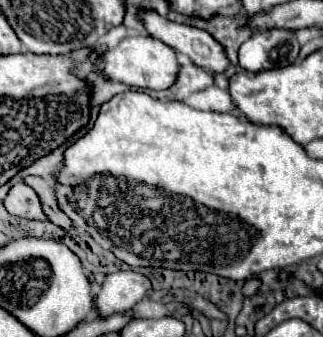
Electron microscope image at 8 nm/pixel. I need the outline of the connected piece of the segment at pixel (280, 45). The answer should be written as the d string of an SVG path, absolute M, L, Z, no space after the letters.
M261 30L245 40L239 48L239 64L247 72L289 66L299 56L299 42L293 30Z

